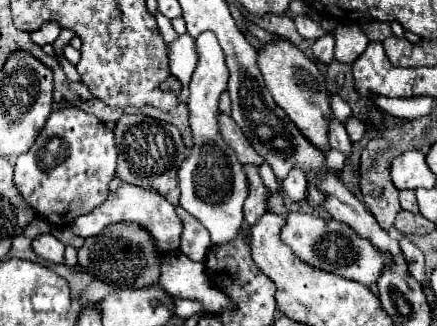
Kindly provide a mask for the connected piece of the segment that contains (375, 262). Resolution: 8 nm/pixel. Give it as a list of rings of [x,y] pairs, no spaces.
[[[291,212],[287,216],[287,224],[281,230],[281,240],[293,248],[293,252],[303,258],[307,264],[321,268],[325,272],[333,272],[337,276],[343,276],[347,280],[361,282],[365,286],[375,284],[375,280],[381,276],[381,272],[389,266],[393,266],[393,258],[387,256],[387,252],[381,252],[369,244],[369,240],[359,238],[353,228],[347,224],[341,224],[337,220],[325,220],[313,214],[301,214]]]

